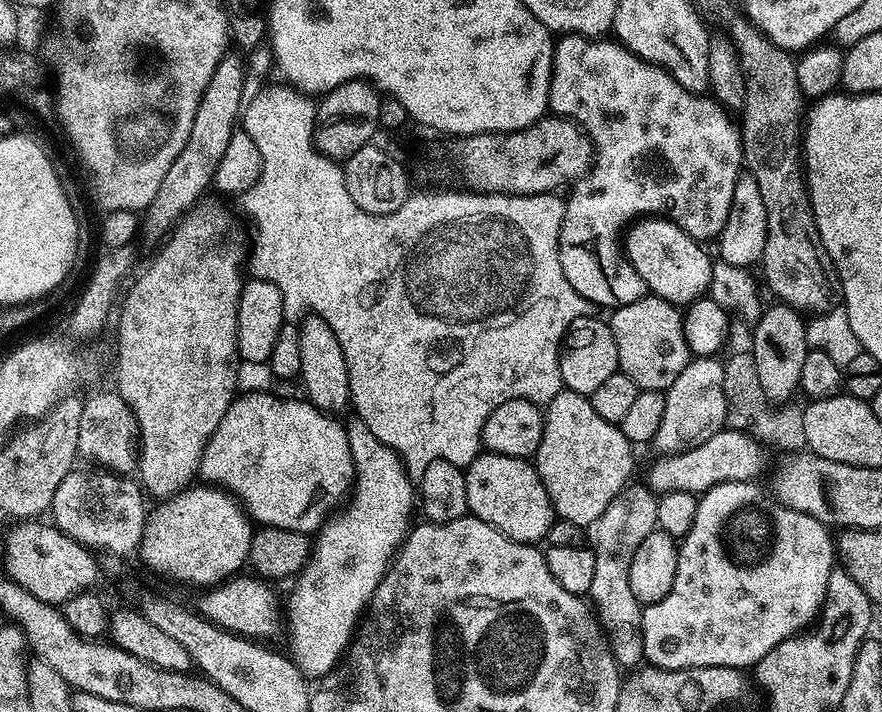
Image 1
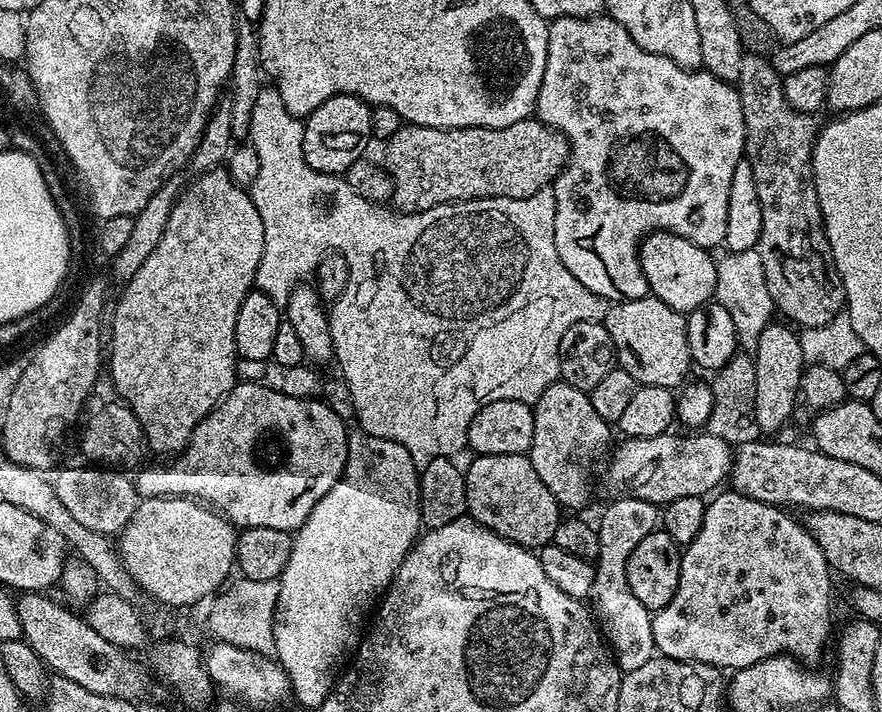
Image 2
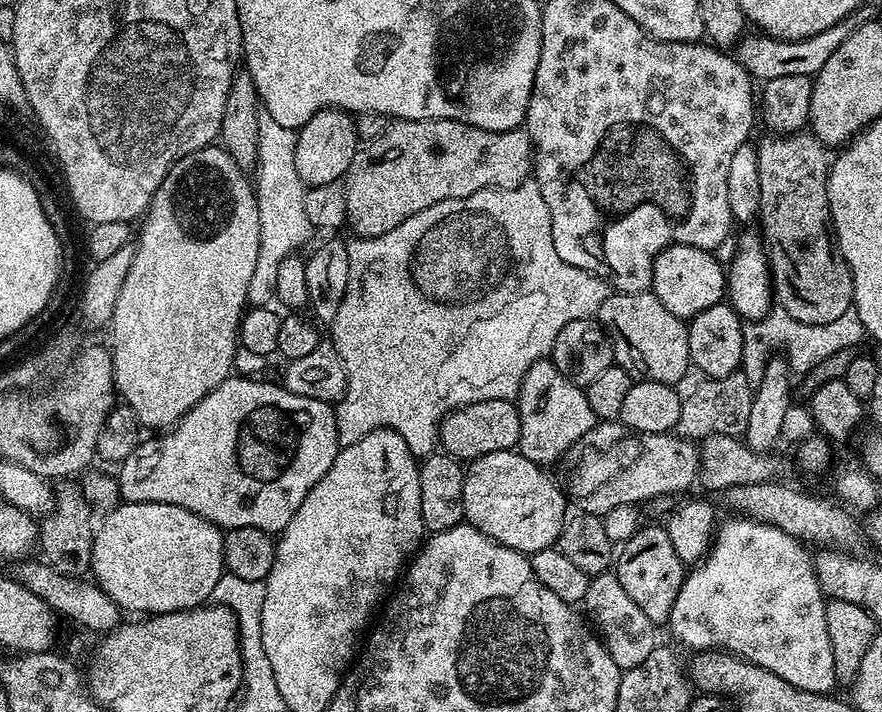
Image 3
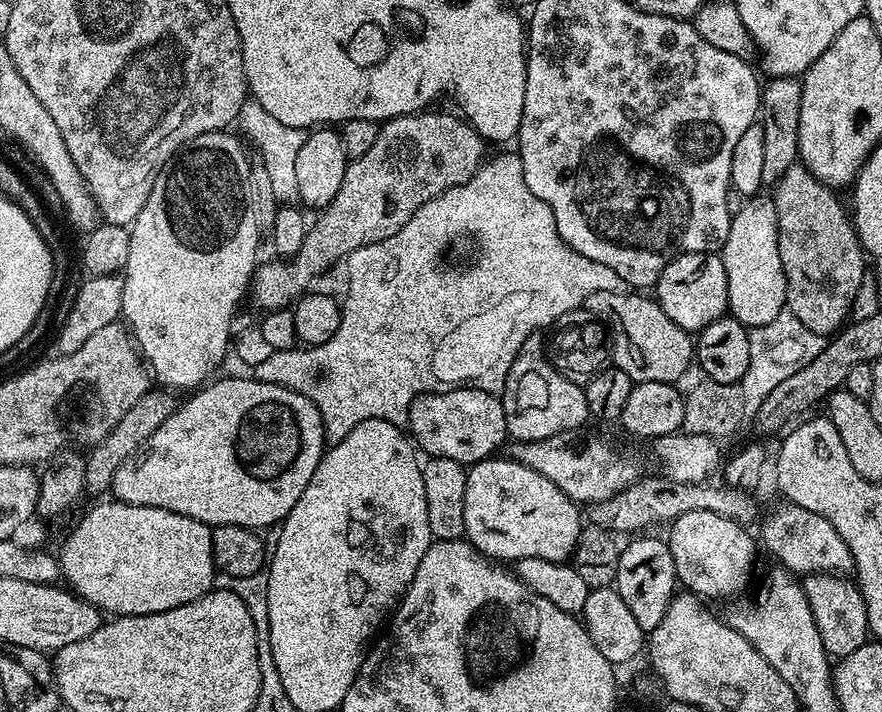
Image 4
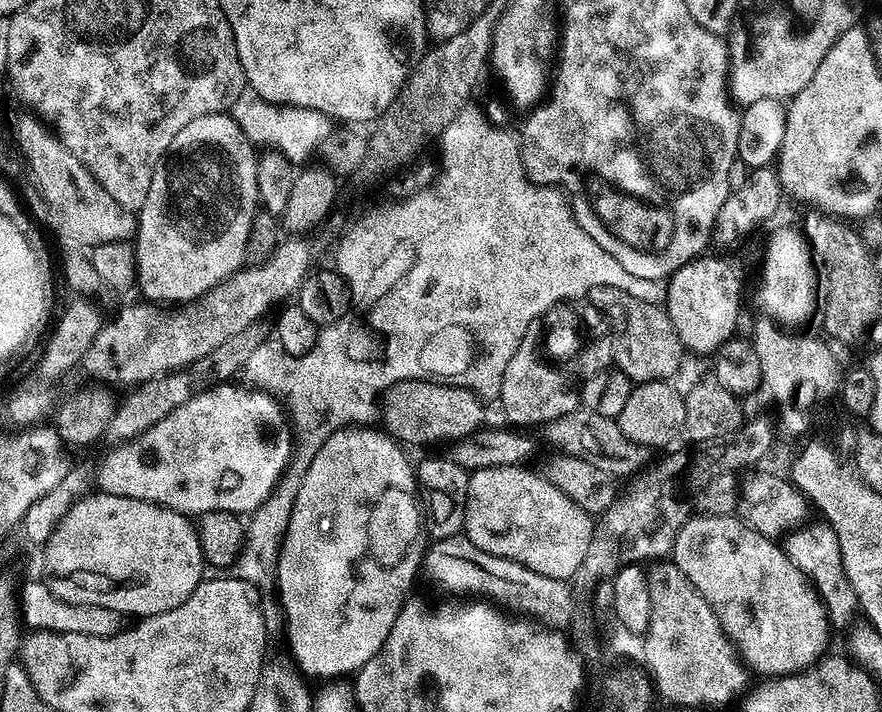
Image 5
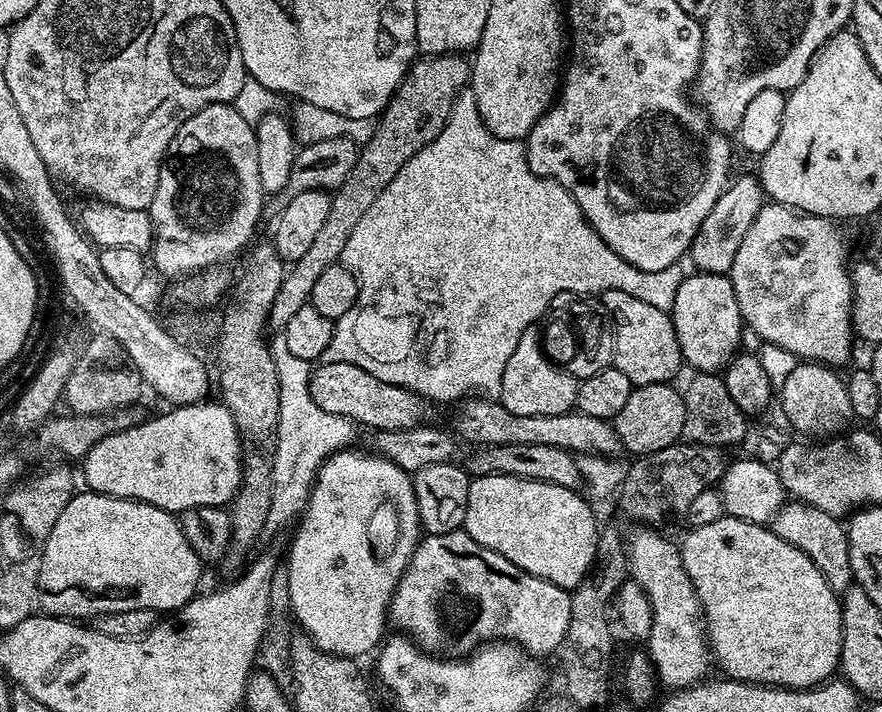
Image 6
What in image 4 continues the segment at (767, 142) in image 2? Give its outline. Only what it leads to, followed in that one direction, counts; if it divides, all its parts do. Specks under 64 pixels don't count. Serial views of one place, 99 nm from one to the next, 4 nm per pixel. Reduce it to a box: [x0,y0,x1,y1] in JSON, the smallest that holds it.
[770,162,866,337]

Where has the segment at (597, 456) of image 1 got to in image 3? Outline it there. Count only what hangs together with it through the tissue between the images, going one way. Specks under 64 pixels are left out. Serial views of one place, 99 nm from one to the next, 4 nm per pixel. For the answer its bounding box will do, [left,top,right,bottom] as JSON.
[514,358,598,466]

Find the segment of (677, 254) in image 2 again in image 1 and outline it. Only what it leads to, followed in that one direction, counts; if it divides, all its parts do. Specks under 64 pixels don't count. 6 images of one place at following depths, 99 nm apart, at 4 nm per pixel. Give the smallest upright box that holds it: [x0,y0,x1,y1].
[622,218,713,306]

